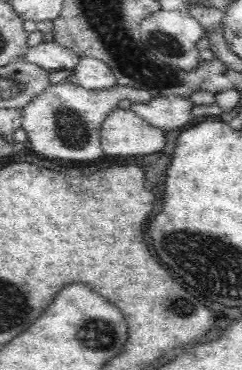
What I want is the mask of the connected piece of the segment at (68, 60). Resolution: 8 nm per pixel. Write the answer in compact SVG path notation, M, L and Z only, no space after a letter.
M40 42L36 46L28 47L20 58L24 62L30 62L54 73L59 69L74 69L79 55L71 49L62 47L56 42Z

